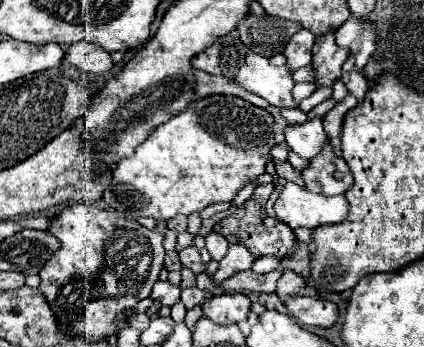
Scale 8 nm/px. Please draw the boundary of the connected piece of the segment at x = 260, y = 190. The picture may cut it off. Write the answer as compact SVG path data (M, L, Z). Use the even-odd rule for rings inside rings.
M266 183L266 185L260 185L254 189L252 197L242 205L238 207L230 217L224 217L222 221L218 221L214 225L214 231L224 235L230 243L240 243L244 245L252 257L264 257L264 255L272 255L272 257L278 257L278 259L284 259L284 257L290 257L292 251L294 251L294 241L292 241L292 233L286 233L286 227L278 227L278 219L272 219L268 217L264 205L268 201L268 195L274 191L274 185L272 183ZM270 241L282 241L282 245L278 243L268 243ZM288 241L288 245L286 245Z

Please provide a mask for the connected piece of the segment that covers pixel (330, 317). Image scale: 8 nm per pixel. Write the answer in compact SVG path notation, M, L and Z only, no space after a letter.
M294 297L294 299L286 299L284 305L288 313L306 327L328 329L338 319L338 305L332 301L314 299L314 297Z

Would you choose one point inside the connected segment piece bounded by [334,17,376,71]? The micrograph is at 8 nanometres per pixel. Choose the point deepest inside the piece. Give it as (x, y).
(359, 39)

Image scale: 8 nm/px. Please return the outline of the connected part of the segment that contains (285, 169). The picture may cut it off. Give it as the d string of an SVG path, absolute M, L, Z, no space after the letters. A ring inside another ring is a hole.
M276 161L276 173L282 177L282 179L286 179L286 181L292 181L292 183L296 183L296 185L304 185L304 181L302 181L302 173L300 171L296 171L290 163L282 163L282 161Z

